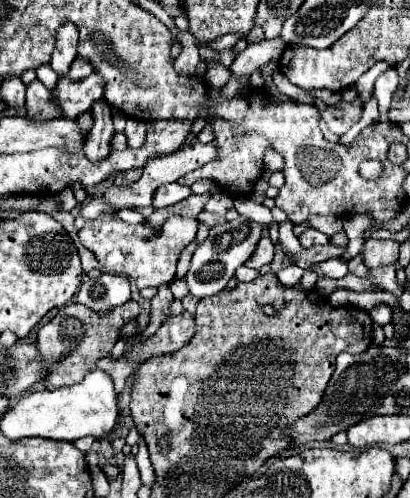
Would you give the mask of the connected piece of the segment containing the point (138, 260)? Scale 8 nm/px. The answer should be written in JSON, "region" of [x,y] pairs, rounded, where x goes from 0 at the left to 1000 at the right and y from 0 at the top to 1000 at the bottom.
{"region":[[[249,430],[249,438],[210,446],[190,474],[195,486],[234,514],[249,546],[307,554],[332,570],[337,582],[346,582],[356,574],[395,574],[424,562],[434,514],[478,478],[478,454],[478,438],[429,430],[415,430],[390,462],[376,462],[361,450],[307,450],[288,430]]]}

